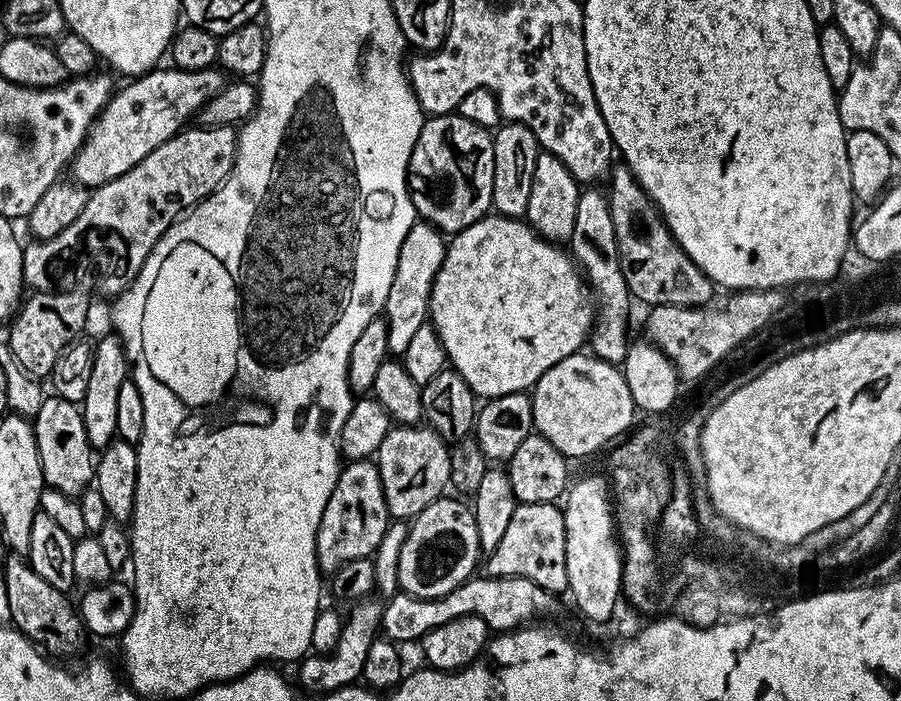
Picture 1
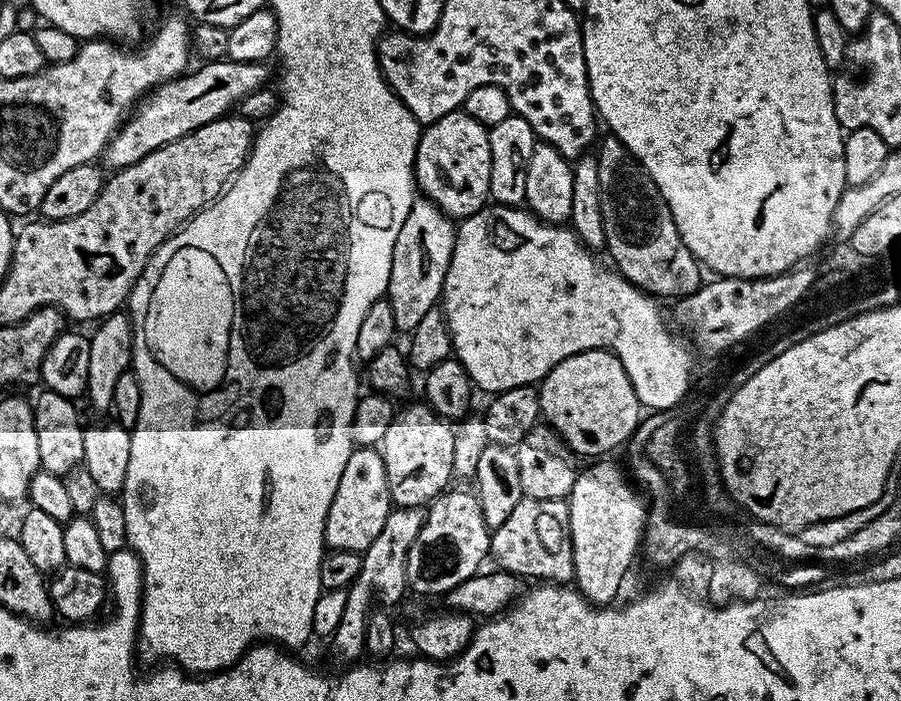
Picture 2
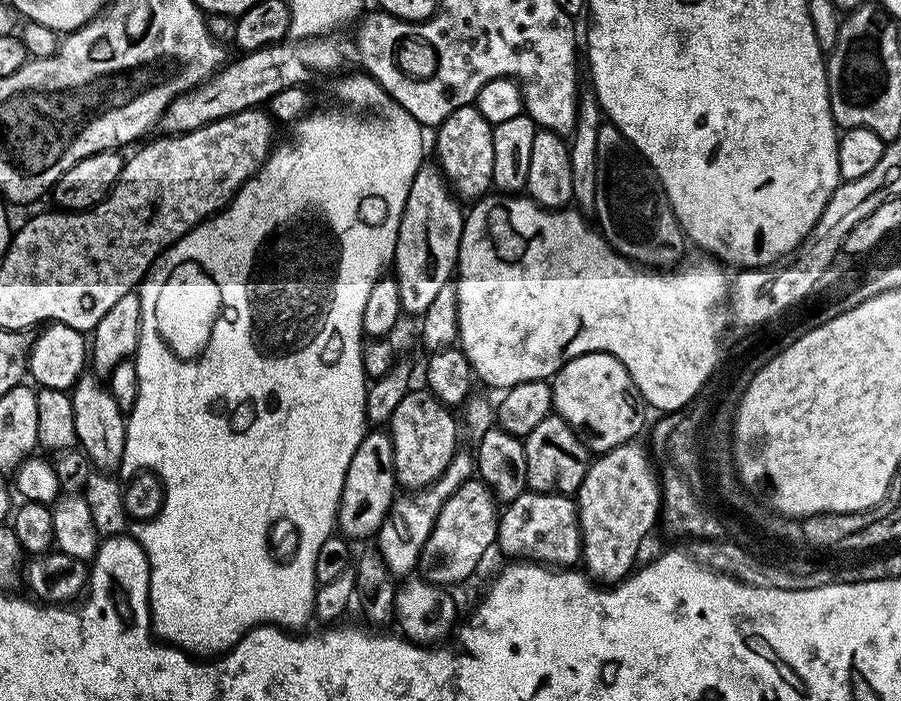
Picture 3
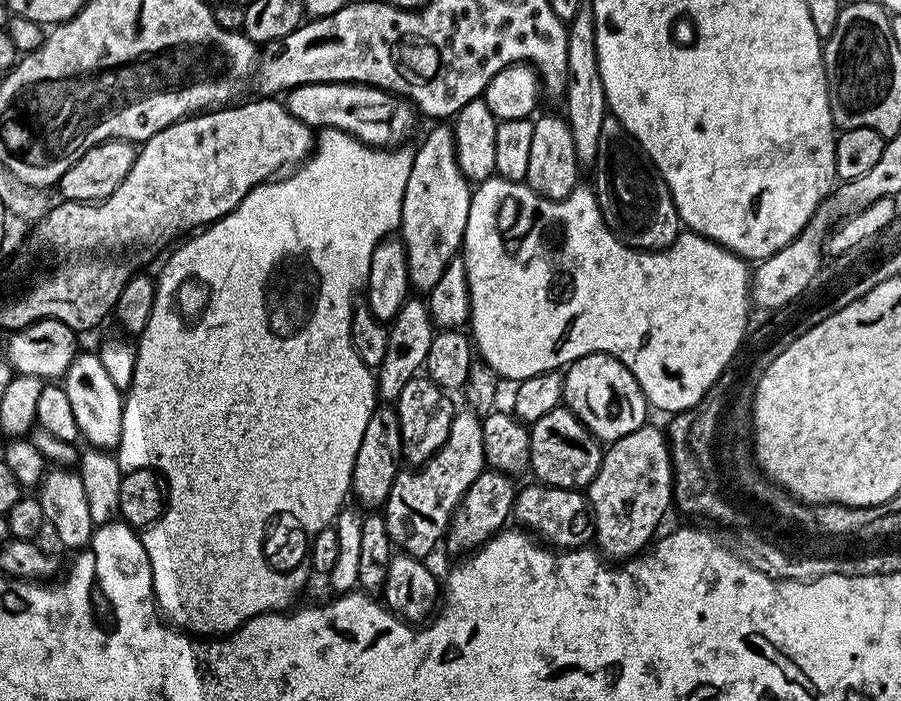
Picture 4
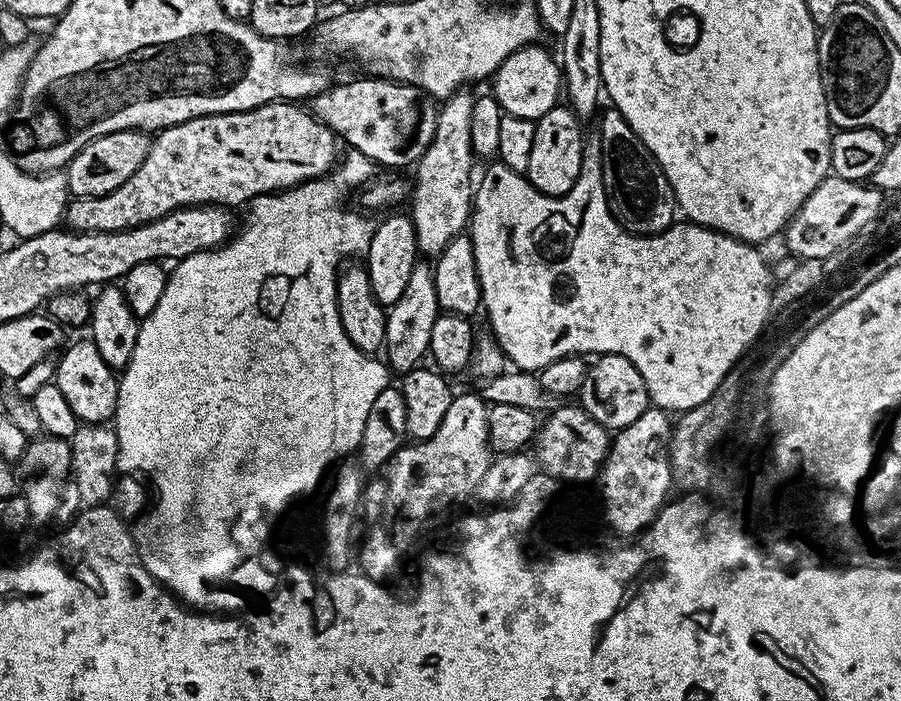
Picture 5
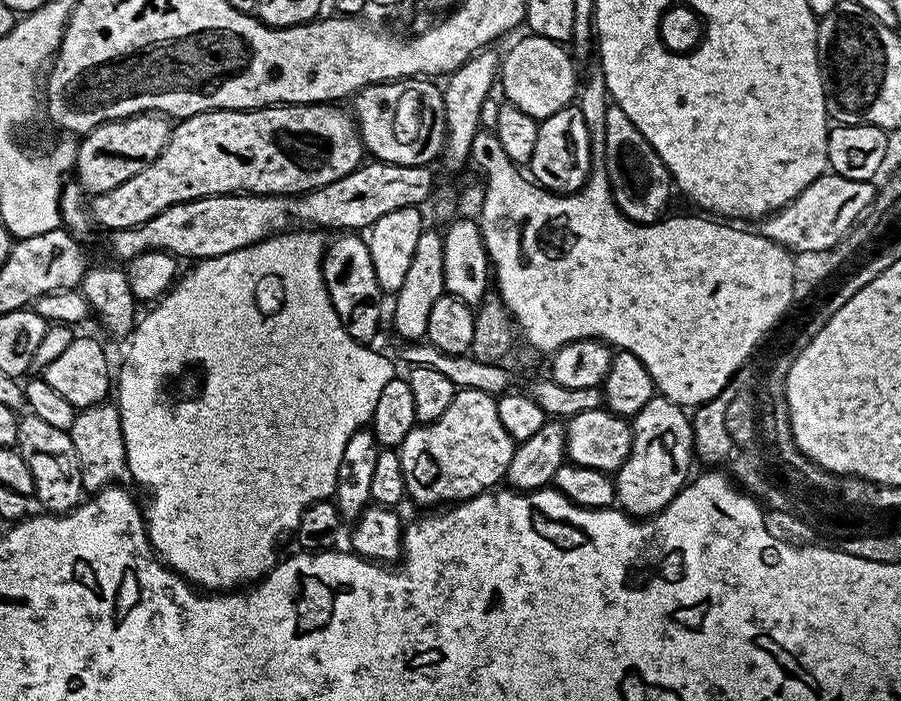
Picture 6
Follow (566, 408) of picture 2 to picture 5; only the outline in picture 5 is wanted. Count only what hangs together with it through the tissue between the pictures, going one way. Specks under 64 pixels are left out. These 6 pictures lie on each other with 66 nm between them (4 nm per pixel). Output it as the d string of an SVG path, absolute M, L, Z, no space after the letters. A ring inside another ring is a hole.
M600 354L593 360L596 361L587 365L584 381L580 386L579 407L583 408L586 414L590 414L594 422L609 430L625 428L630 426L630 422L642 418L642 414L650 407L650 401L646 382L642 382L642 374L634 370L634 362L618 354Z

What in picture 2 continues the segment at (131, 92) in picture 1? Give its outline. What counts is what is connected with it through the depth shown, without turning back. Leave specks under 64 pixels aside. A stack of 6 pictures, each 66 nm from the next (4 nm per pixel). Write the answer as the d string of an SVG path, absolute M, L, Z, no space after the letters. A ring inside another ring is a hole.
M225 58L223 60L209 60L199 66L201 68L193 67L187 74L178 76L174 80L168 80L164 84L159 84L158 87L141 99L140 103L136 105L128 119L120 125L120 129L116 131L115 136L103 150L102 160L109 164L109 169L115 170L130 166L134 162L146 158L146 154L150 154L155 148L166 146L170 142L174 142L210 122L219 120L222 116L229 115L233 109L239 106L242 98L246 98L246 94L265 87L269 83L269 65L264 62L259 64L254 62L234 62Z

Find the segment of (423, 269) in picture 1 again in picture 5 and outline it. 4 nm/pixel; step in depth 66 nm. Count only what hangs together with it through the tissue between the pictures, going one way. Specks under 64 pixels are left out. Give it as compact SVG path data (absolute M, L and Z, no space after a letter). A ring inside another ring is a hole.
M461 90L449 96L439 105L436 114L434 138L422 158L416 161L416 181L410 184L410 215L416 246L428 258L435 258L450 246L454 237L461 235L469 227L474 207L474 176L472 180L472 160L474 153L470 142L470 122L472 121L471 91Z

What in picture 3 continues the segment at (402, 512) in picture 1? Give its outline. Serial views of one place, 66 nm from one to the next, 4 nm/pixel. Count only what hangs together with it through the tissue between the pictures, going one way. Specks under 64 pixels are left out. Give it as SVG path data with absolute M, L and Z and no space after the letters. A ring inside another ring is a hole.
M410 390L398 402L394 414L390 421L390 435L394 446L394 470L396 471L396 482L401 489L415 490L430 486L443 474L446 466L456 456L458 445L456 445L456 428L458 432L458 420L452 417L453 409L447 404L443 404L434 393L427 390Z

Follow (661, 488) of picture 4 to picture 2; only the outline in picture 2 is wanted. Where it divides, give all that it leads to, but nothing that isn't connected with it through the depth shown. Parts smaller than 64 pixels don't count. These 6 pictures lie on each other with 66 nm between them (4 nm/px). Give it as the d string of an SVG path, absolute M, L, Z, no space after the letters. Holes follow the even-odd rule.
M600 458L589 463L592 464L589 468L581 467L572 493L566 497L576 571L574 584L591 604L597 606L608 606L615 601L612 599L619 594L632 568L632 559L637 558L641 551L648 517L645 497L638 491L629 473L608 460L611 459Z

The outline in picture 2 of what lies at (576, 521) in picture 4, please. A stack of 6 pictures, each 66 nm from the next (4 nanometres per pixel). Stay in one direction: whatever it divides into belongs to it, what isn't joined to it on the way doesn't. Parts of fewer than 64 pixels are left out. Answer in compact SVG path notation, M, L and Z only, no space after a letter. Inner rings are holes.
M525 496L514 506L514 511L502 526L492 532L491 559L496 559L495 567L502 572L510 572L517 578L529 576L532 582L551 582L561 586L567 585L575 577L574 550L570 538L570 510L567 499L530 498Z

